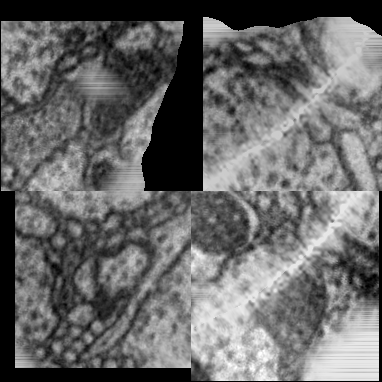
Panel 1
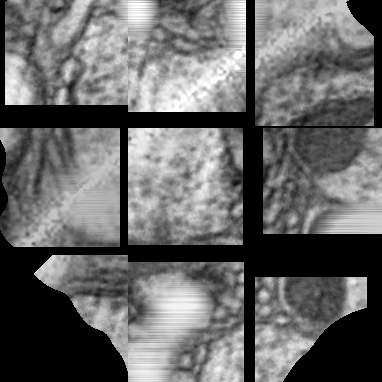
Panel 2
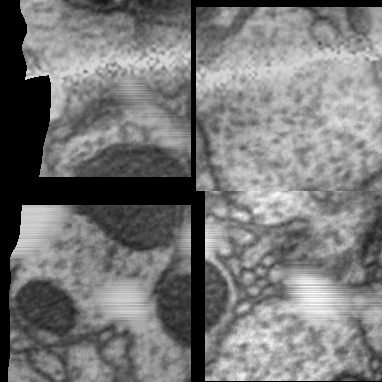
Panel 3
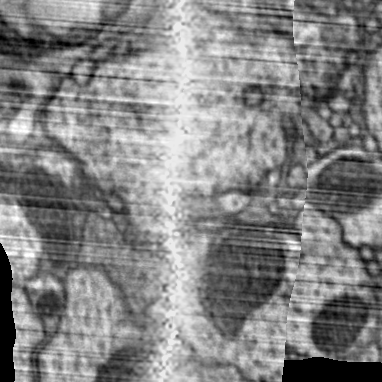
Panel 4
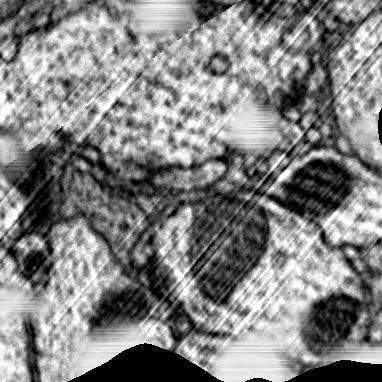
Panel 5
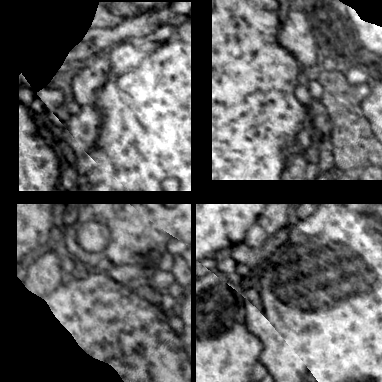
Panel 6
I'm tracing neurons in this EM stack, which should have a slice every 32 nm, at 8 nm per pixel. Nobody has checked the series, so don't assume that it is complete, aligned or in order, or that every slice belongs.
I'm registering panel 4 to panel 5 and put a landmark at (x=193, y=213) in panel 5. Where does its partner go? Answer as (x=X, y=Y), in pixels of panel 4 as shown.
(x=209, y=242)

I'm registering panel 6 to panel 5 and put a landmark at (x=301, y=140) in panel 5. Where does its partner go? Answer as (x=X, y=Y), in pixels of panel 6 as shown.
(x=186, y=280)

